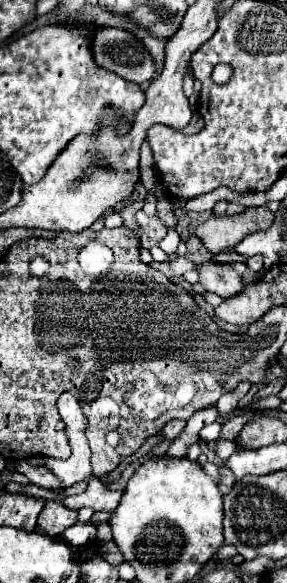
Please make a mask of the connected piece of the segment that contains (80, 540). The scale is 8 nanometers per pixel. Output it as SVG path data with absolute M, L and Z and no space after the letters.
M76 523L76 525L68 527L66 531L62 531L62 533L58 535L58 539L66 541L66 543L72 545L72 547L86 545L86 541L90 543L90 541L94 541L94 537L96 537L96 527L90 525L90 523Z

